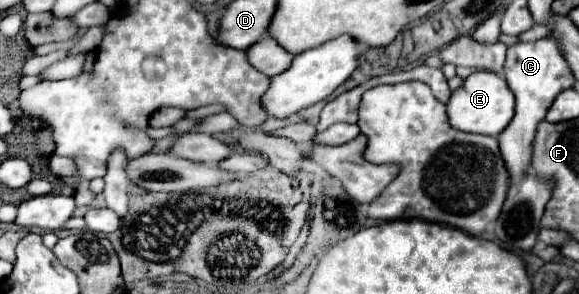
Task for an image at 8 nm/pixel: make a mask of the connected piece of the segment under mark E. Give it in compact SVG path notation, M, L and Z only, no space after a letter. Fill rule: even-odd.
M479 70L479 72L473 72L471 76L467 76L461 88L451 92L449 102L445 104L445 108L447 108L449 124L453 128L463 130L463 132L497 136L499 132L503 132L503 128L513 118L515 98L513 98L511 90L507 88L507 82L501 76L485 72L485 70Z

